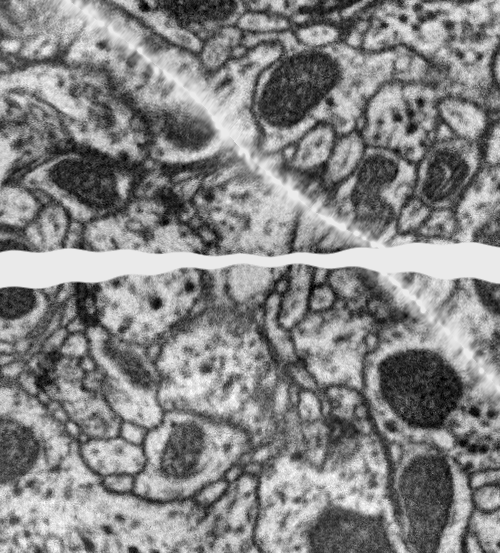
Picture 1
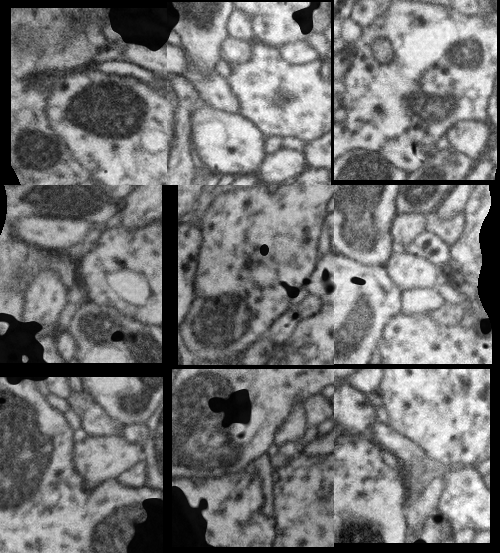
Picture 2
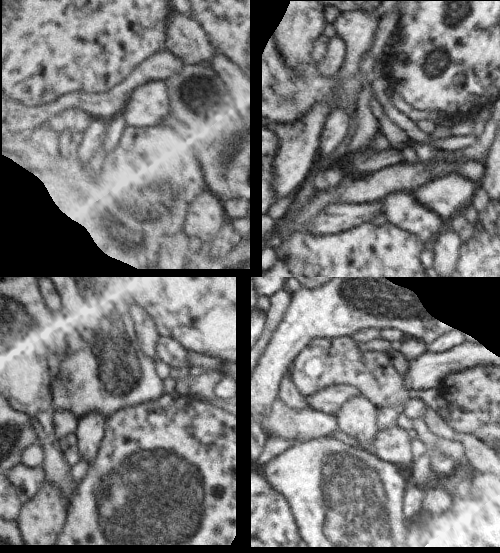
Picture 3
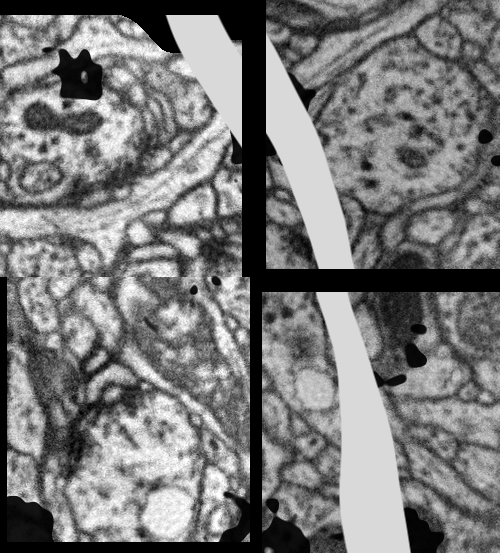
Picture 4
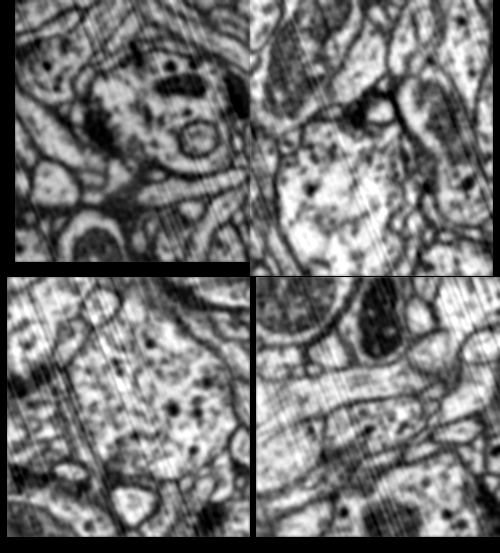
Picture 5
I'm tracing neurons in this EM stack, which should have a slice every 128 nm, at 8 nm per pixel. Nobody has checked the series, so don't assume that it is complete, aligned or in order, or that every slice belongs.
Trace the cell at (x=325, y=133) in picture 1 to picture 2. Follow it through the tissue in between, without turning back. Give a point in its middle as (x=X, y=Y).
(x=287, y=163)

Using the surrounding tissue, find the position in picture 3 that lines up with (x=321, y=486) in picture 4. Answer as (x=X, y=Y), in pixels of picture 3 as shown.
(x=93, y=443)

